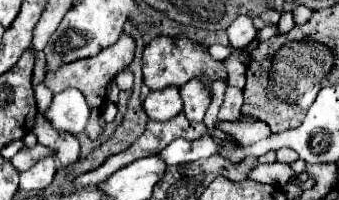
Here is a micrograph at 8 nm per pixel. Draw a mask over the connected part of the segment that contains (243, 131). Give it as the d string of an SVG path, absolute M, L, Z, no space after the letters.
M216 120L216 125L220 130L232 134L238 144L245 147L273 135L269 126L260 120L237 123Z

